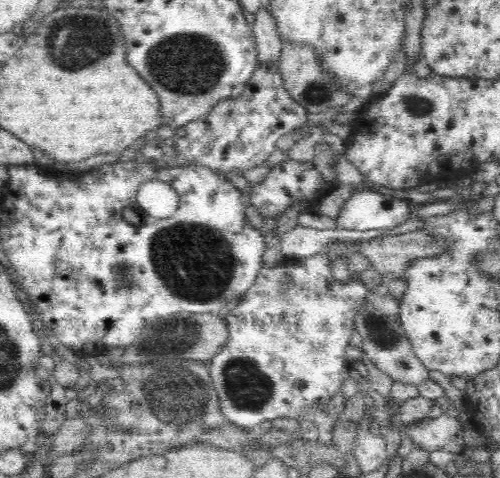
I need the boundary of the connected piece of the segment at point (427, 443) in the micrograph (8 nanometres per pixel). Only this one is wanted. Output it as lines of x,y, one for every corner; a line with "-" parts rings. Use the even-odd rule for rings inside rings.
443,413
439,418
427,417
423,422
415,422
404,427
405,434
414,442
414,446
433,450
461,453
464,448
463,427
459,418

